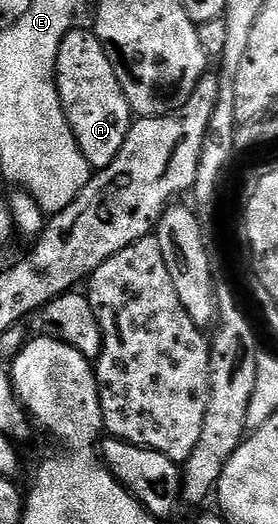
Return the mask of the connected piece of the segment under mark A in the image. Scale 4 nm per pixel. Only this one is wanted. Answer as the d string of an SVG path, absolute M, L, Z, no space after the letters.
M80 27L70 29L59 47L56 79L65 118L75 135L75 143L79 143L79 151L83 151L83 159L87 159L90 170L107 168L115 159L115 155L119 155L127 139L127 131L135 120L135 114L129 108L127 95L123 95L123 87L115 75L115 67L111 67L111 59L107 59L107 51L103 51L103 43L98 39L96 32L89 30L88 33Z

